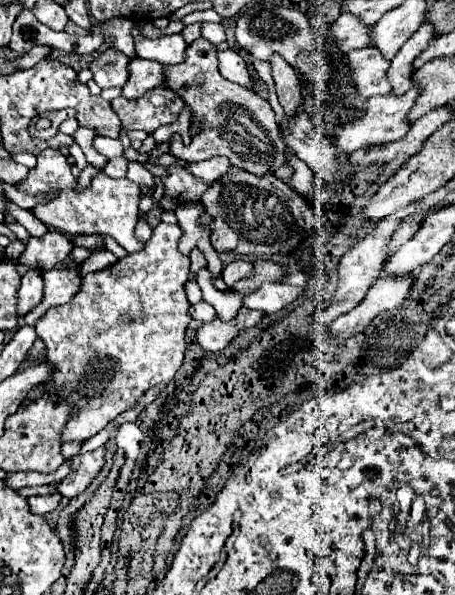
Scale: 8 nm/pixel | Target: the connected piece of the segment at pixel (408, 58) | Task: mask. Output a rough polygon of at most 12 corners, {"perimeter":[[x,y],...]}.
{"perimeter":[[424,23],[392,59],[388,79],[396,95],[412,87],[414,59],[436,37]]}

